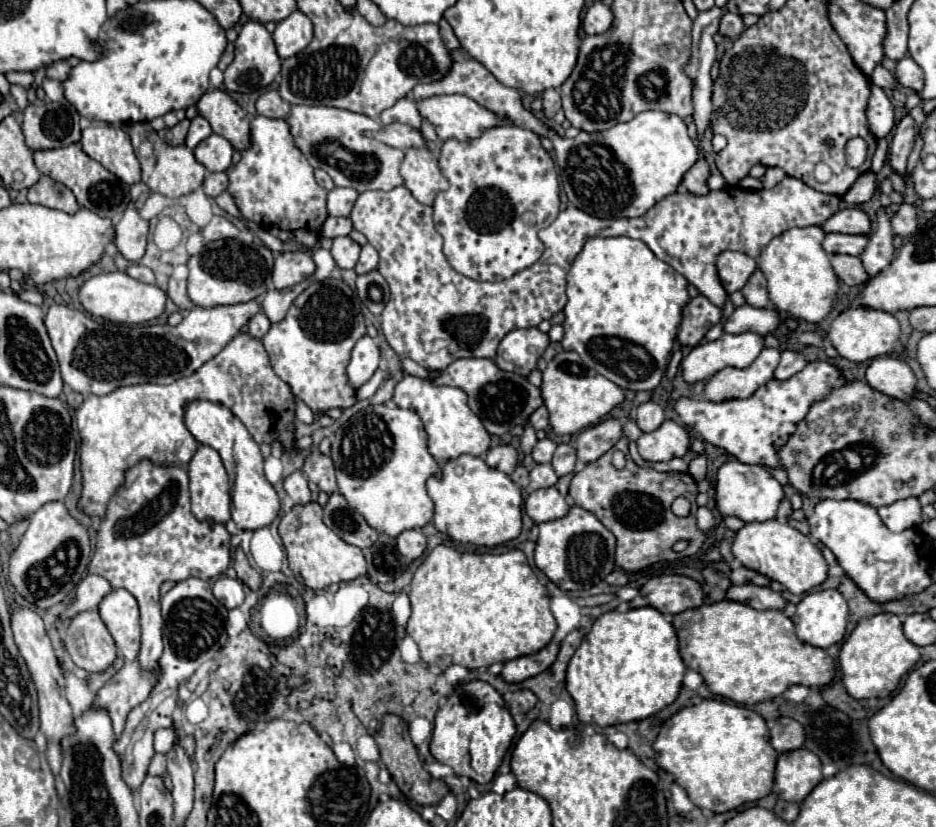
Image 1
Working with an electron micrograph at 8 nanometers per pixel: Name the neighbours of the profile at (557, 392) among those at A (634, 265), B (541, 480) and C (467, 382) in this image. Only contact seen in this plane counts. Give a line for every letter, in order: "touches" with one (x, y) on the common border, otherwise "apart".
A: touches (594, 369)
B: apart
C: touches (541, 395)

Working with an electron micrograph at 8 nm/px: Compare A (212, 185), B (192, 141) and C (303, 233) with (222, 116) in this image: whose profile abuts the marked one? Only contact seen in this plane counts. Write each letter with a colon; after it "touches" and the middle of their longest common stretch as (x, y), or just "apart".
A: apart
B: touches (207, 121)
C: touches (250, 136)

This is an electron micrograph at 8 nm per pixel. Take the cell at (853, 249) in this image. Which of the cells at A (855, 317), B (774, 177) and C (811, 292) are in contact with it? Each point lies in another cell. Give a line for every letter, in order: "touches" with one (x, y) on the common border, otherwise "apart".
A: apart
B: apart
C: touches (823, 248)

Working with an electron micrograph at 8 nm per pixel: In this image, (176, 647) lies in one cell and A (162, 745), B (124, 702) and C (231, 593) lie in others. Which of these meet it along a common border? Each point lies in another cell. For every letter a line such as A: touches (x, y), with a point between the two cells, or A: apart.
A: touches (156, 732)
B: touches (141, 702)
C: touches (216, 597)

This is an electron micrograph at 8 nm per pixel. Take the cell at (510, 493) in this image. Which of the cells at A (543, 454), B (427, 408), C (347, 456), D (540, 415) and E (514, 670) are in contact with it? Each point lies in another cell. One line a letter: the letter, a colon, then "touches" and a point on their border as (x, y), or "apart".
A: apart
B: touches (462, 455)
C: touches (429, 494)
D: apart
E: apart

